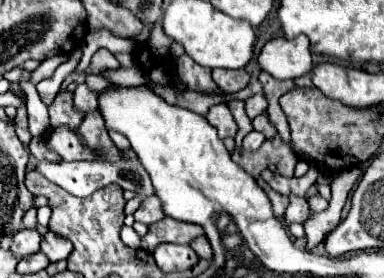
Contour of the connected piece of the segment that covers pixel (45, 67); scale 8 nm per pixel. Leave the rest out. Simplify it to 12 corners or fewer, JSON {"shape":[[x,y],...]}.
{"shape":[[58,54],[44,60],[31,73],[31,82],[52,76],[68,56]]}

